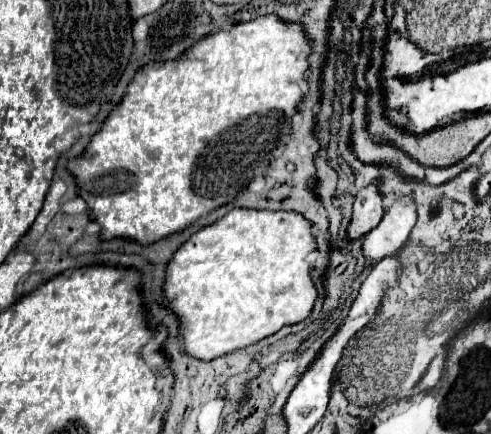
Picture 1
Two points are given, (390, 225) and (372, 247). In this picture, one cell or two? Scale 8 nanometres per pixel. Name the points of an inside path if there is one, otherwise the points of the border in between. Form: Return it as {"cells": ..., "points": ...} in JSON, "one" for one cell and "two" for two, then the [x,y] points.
{"cells":"one","points":[[380,236]]}

